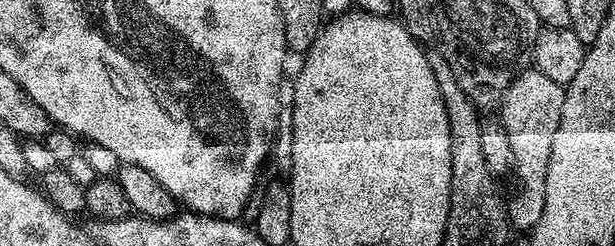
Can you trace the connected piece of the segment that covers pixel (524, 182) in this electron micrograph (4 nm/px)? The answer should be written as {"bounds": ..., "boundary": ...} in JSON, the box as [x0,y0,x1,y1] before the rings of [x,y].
{"bounds":[501,67,564,230],"boundary":[[[534,67],[524,69],[505,91],[501,124],[509,139],[509,151],[513,151],[513,178],[519,184],[515,198],[506,202],[507,219],[512,230],[535,229],[541,219],[541,211],[545,211],[545,179],[549,171],[549,155],[553,155],[553,135],[557,135],[557,123],[561,123],[564,103],[564,86],[553,83],[549,75]]]}

